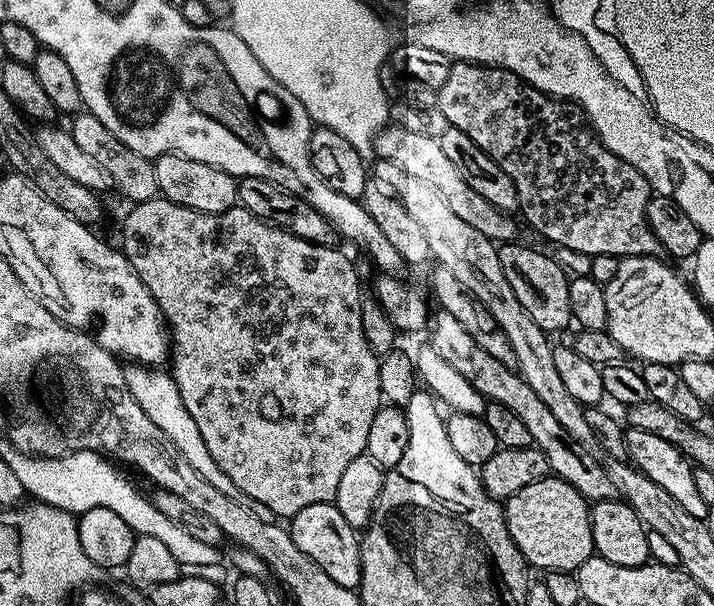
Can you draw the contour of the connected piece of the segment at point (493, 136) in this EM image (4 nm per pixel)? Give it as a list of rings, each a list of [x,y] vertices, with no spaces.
[[[456,62],[451,65],[446,82],[442,83],[434,98],[436,98],[435,107],[448,119],[449,125],[462,130],[462,134],[466,134],[479,148],[486,150],[486,154],[490,154],[490,158],[494,158],[494,162],[498,162],[498,166],[502,166],[502,170],[506,170],[506,174],[510,174],[510,182],[514,182],[514,190],[520,199],[519,211],[524,212],[525,222],[538,235],[545,236],[550,243],[557,244],[560,248],[569,248],[572,252],[581,252],[585,258],[601,256],[602,254],[610,254],[621,258],[626,256],[655,256],[660,258],[665,255],[662,242],[658,242],[658,238],[654,238],[654,234],[648,228],[650,189],[647,178],[639,170],[632,168],[629,162],[616,157],[606,148],[599,137],[596,136],[596,133],[592,131],[588,117],[584,115],[582,109],[575,102],[569,102],[565,99],[553,99],[521,80],[514,73],[501,68],[463,62]]]

